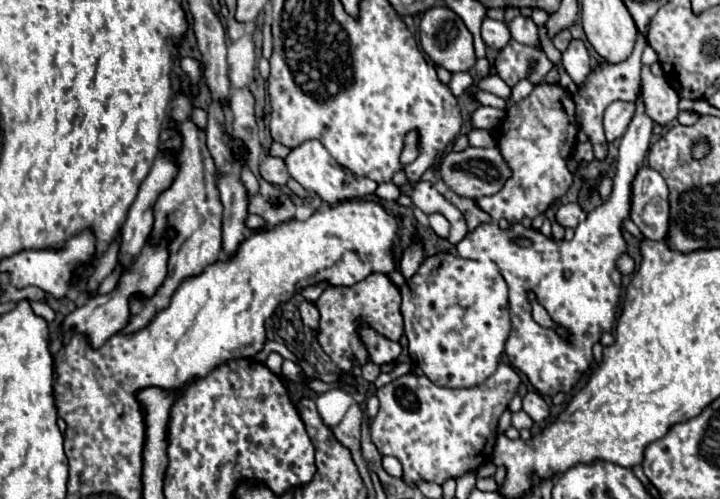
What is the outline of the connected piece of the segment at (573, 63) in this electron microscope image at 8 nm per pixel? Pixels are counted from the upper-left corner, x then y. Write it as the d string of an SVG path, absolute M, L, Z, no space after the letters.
M580 40L570 42L568 50L562 54L562 66L578 88L586 82L592 68L590 68L590 56L588 56L584 42L580 42Z

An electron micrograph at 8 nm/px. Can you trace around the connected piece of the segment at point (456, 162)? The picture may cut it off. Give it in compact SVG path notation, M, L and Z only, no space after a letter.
M468 146L462 152L450 152L440 164L440 174L442 174L442 180L450 186L450 190L454 190L458 196L478 200L482 196L490 196L490 194L500 192L504 182L512 176L512 170L506 164L506 160L502 158L498 146L494 146L494 148Z

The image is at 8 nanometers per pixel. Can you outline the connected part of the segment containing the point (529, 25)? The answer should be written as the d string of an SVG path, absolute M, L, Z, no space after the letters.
M516 16L510 24L510 34L514 40L522 42L522 44L532 44L532 46L540 46L540 38L538 38L538 26L532 22L532 18L524 18L524 16Z

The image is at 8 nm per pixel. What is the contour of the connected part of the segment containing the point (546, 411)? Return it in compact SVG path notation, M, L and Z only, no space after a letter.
M528 392L522 400L524 412L534 420L534 422L544 422L550 416L550 406L544 402L544 398L538 392Z

